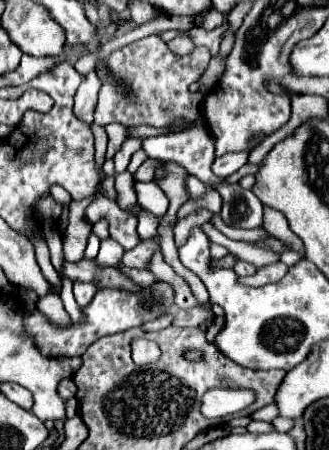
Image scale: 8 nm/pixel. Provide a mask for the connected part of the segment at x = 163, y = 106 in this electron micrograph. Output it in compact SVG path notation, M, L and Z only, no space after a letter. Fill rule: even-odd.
M159 35L133 41L113 51L105 59L105 67L113 67L113 75L111 81L99 91L94 123L102 127L117 122L127 127L149 125L159 128L168 127L179 119L191 123L201 118L200 107L204 96L201 93L189 93L189 85L203 75L209 59L211 55L205 47L195 47L191 55L177 57L169 51L167 43ZM123 87L129 87L129 95L123 93Z

